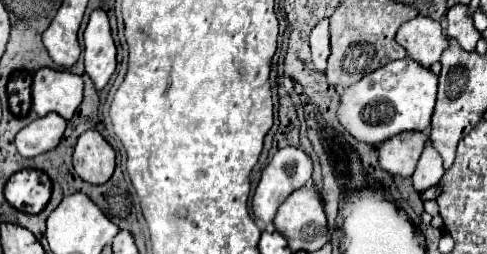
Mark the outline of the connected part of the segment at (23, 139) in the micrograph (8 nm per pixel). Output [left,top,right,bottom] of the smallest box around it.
[16,114,66,158]

